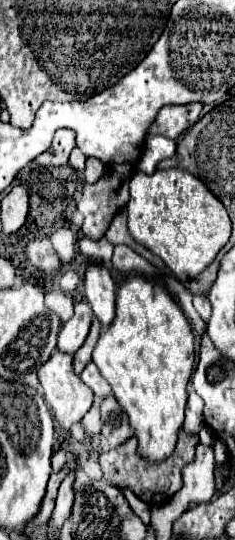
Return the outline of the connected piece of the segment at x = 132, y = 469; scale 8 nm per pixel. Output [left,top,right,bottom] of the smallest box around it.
[100,431,198,505]

